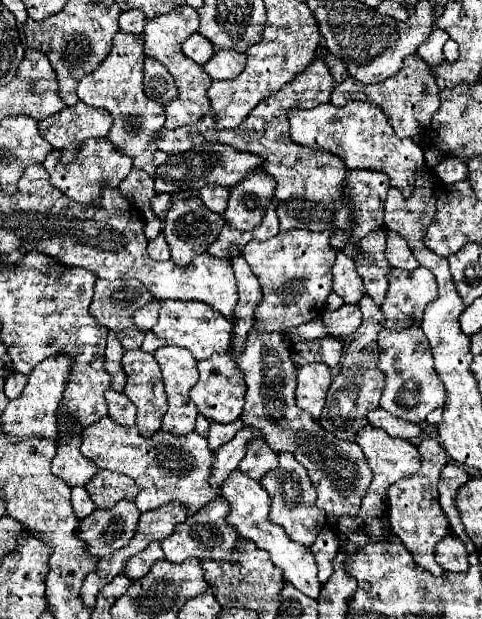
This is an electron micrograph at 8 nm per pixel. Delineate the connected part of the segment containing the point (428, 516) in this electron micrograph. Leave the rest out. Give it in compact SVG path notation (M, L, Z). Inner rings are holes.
M425 434L419 440L417 450L421 456L421 472L417 472L417 476L403 478L397 484L389 486L389 508L391 508L389 522L393 534L405 544L405 548L409 548L409 552L413 552L413 560L425 570L429 570L433 576L441 576L441 572L445 570L437 566L433 554L435 544L449 534L449 520L445 518L439 506L439 490L437 490L439 472L447 464L447 452L441 448L437 438L429 434Z

